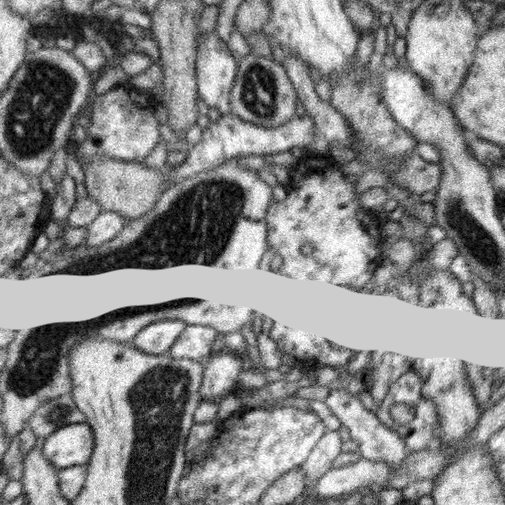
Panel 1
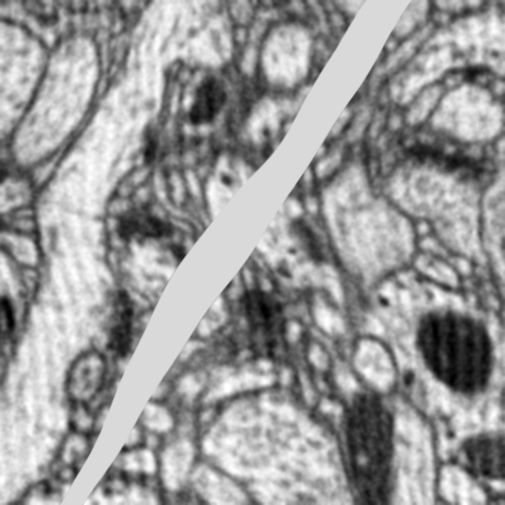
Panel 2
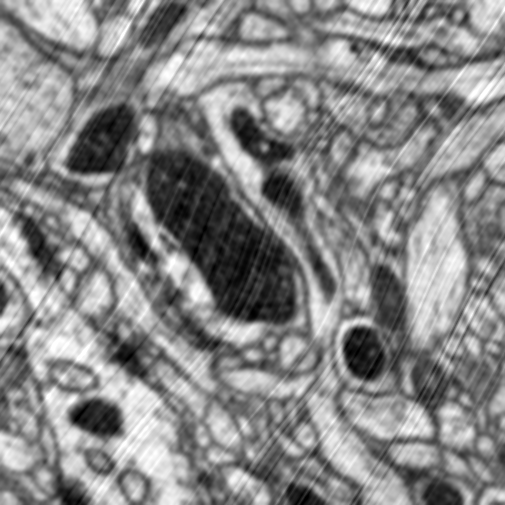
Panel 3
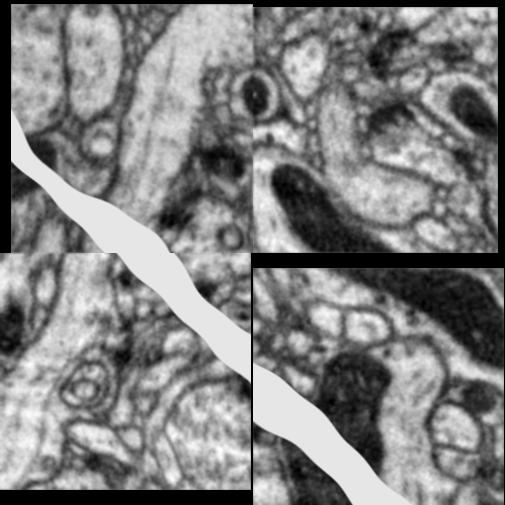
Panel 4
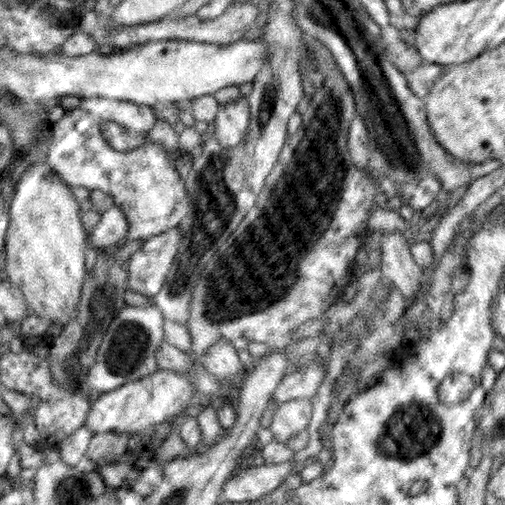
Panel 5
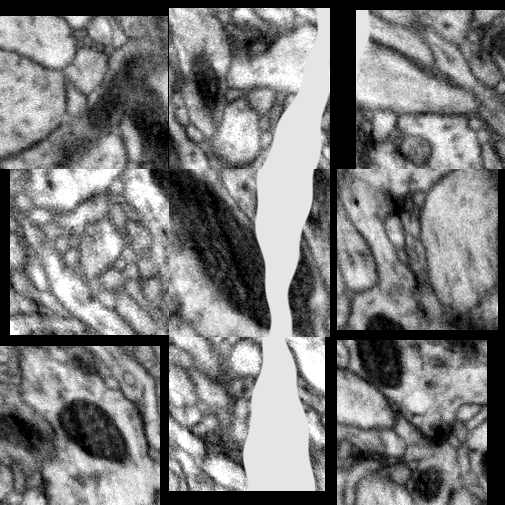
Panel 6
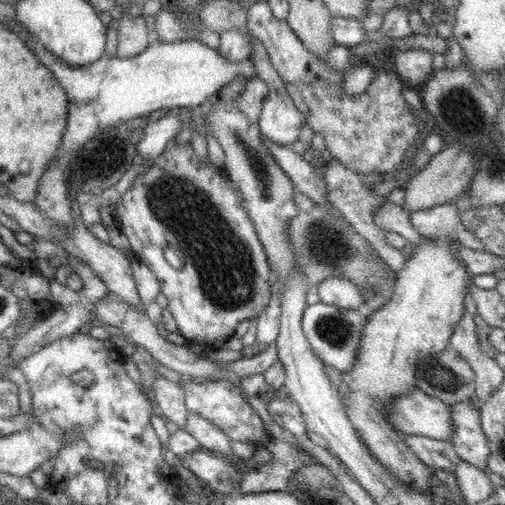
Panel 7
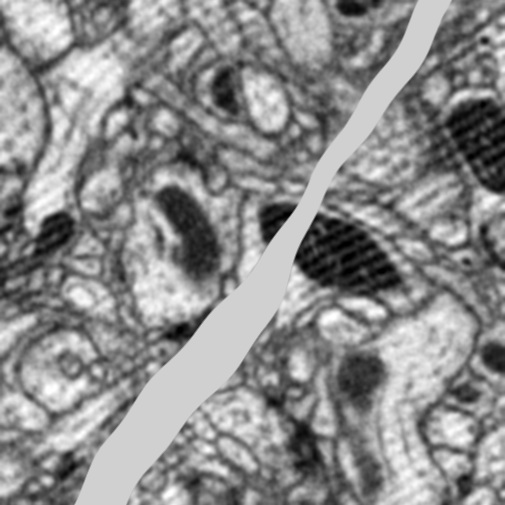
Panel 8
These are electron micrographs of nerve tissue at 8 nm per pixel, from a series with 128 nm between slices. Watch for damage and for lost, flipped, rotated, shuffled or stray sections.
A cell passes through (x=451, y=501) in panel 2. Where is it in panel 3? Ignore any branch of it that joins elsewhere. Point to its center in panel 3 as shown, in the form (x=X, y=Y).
(x=390, y=418)

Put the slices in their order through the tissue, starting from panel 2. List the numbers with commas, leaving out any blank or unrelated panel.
2, 4, 1, 8, 7, 3, 5, 6

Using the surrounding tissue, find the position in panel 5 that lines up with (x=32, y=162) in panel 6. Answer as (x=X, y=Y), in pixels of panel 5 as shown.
(x=436, y=151)

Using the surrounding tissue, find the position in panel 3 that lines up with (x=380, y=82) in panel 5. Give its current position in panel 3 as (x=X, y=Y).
(x=126, y=77)

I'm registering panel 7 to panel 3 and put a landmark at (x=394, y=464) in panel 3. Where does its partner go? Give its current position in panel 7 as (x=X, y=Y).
(x=398, y=452)

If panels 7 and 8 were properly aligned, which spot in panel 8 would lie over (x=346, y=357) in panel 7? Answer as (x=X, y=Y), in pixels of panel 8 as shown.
(x=370, y=362)

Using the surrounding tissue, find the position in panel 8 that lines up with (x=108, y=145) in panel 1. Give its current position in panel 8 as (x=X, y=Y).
(x=416, y=180)

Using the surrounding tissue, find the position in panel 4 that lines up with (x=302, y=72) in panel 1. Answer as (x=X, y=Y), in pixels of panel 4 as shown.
(x=223, y=65)

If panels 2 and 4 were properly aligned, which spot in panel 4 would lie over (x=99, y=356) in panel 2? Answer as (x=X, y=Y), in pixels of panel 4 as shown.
(x=97, y=370)

